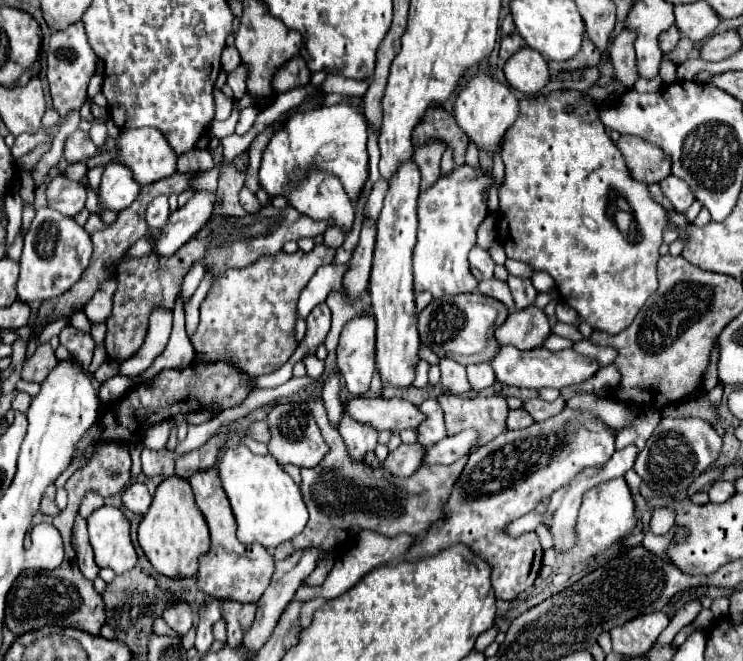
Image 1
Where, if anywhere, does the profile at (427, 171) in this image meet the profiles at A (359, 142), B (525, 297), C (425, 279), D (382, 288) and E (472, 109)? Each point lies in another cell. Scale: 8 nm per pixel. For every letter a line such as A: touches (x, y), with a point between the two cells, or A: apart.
A: apart
B: apart
C: touches (431, 185)
D: touches (419, 170)
E: apart

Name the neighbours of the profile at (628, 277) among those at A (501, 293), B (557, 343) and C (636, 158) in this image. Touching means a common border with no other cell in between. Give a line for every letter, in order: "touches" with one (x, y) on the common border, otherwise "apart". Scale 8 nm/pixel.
A: apart
B: apart
C: touches (628, 166)

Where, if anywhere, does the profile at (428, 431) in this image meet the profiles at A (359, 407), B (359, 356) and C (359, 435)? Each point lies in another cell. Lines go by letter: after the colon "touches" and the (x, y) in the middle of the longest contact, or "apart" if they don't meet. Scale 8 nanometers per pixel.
A: touches (425, 417)
B: apart
C: apart

